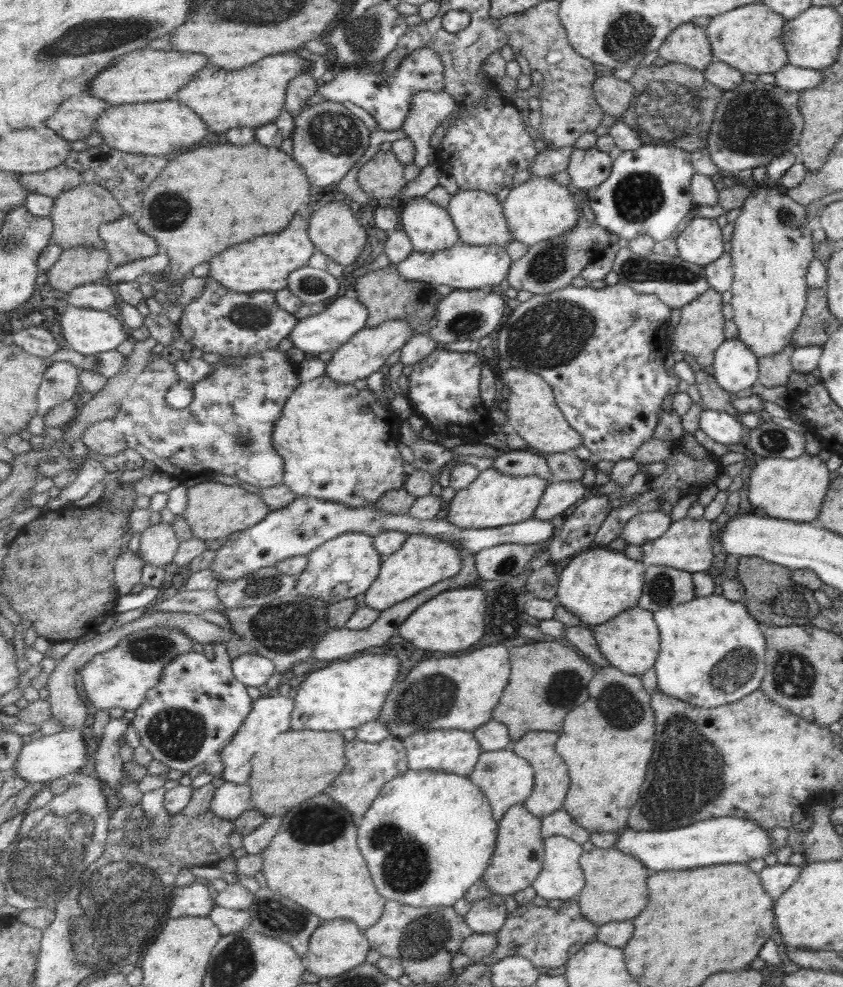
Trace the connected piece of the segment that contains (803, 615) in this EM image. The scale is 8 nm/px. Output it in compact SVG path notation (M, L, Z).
M741 556L738 560L737 579L745 588L742 600L758 622L764 626L803 626L822 609L814 598L813 591L791 579L791 570L757 556Z

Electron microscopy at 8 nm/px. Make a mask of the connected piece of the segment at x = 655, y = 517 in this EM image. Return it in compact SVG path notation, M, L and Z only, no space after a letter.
M655 510L637 514L624 529L623 539L629 544L644 546L662 538L674 525L674 518L666 512Z

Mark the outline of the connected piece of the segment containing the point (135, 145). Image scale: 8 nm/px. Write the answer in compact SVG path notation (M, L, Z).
M154 101L111 106L99 118L104 142L118 150L145 155L165 156L198 146L213 132L189 104L182 101Z

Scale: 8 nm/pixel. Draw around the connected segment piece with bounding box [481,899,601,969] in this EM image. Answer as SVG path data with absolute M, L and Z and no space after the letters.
M577 899L565 901L560 907L552 908L548 905L537 906L519 905L508 917L508 926L504 926L502 932L498 932L499 945L492 956L488 956L481 962L494 966L500 961L512 957L525 957L542 968L567 967L570 958L578 943L593 943L599 940L600 925L592 922L583 913L583 906Z

